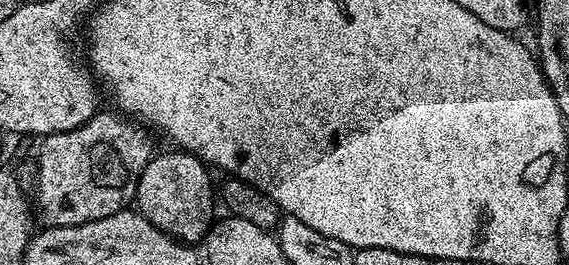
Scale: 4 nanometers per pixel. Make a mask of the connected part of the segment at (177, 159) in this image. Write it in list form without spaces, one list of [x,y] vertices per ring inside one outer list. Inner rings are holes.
[[[178,149],[170,150],[164,155],[156,154],[149,161],[149,165],[145,165],[133,203],[139,214],[157,225],[157,229],[173,236],[180,243],[199,245],[206,240],[216,218],[217,191],[216,188],[215,191],[211,188],[212,172],[196,155]]]

